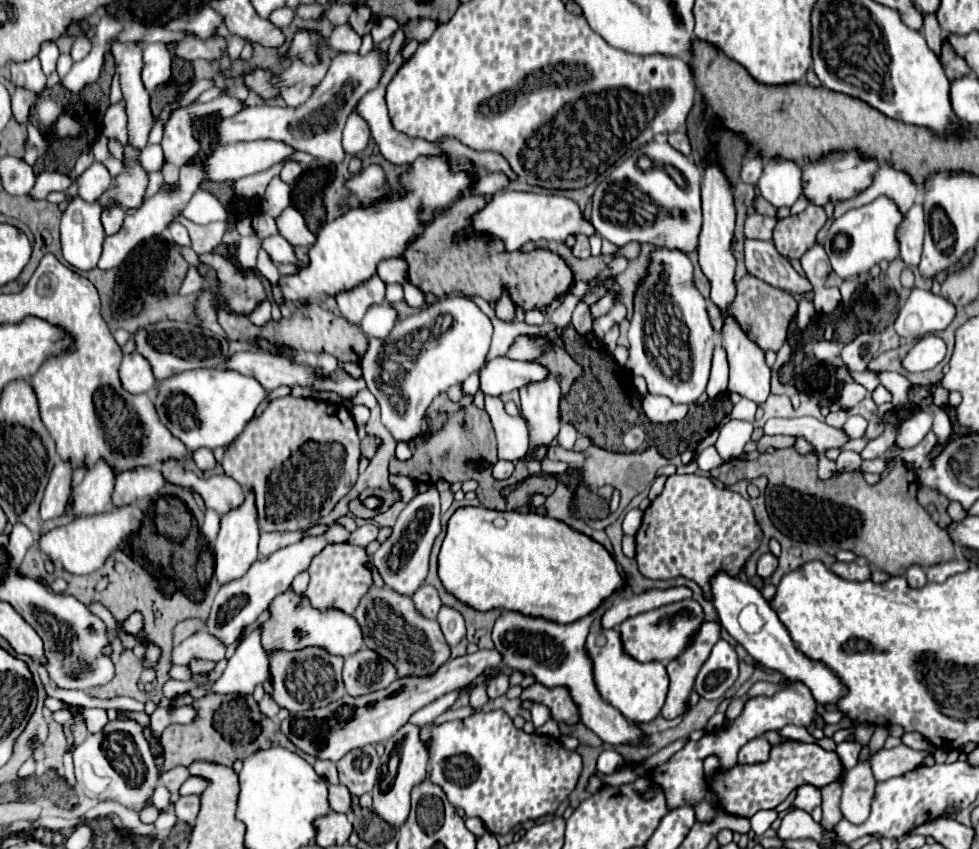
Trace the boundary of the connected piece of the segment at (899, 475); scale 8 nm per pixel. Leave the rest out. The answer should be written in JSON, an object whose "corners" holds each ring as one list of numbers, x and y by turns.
{"corners":[[793,448,761,454,757,460,729,460,711,470,711,477,725,486,760,476,769,478,765,498,771,522,785,536,823,548,851,550,873,568,889,576,905,574,913,564,929,568,953,560,953,542,925,508,917,504,917,474,907,464,899,464,875,486,867,484,861,472,835,474,831,480,817,478,817,456,797,454]]}

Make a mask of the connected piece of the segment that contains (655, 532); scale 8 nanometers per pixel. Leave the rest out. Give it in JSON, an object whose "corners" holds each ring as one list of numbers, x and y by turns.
{"corners":[[687,474,687,476,669,476,663,492,649,504,643,516,643,524,637,530,637,554,639,572,647,578,689,578,697,582,707,600,713,600,711,578,717,572,727,572,733,578,739,578,739,572,747,564,747,558,761,546,763,530,755,520,753,506,737,492,729,488,719,488,711,478]]}

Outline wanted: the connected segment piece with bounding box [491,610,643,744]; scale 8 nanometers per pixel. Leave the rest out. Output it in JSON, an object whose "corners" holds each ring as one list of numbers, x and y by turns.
{"corners":[[501,610,493,626,493,644,495,650,503,658,503,666,509,670,517,670,523,676,533,676,535,682,545,688,567,688,571,700,579,710,581,722,591,728,603,742,607,744,625,744,625,742,641,742,643,734,637,726,629,724,621,712,617,712,609,702,601,698,593,678,593,662,585,650,585,640,591,632,594,613,585,620,577,620,573,624,557,624,545,618,527,616,521,612]]}

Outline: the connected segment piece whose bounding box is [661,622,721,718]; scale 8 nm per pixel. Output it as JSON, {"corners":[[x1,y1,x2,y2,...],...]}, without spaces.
{"corners":[[703,622,701,628,691,636,689,646,683,650,683,654,679,654,675,660,667,664,667,674,671,678,671,684,661,716,675,718,683,714,685,700,693,690,695,676,703,666,703,662,709,658,711,648,717,644,719,638,721,638,719,622]]}

